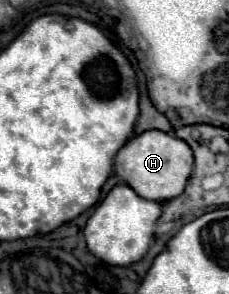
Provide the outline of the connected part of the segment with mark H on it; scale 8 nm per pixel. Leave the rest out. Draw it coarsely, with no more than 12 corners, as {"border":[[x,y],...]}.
{"border":[[161,130],[131,138],[117,176],[155,202],[185,190],[193,152]]}

